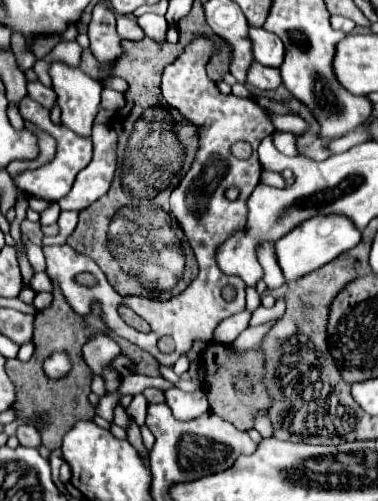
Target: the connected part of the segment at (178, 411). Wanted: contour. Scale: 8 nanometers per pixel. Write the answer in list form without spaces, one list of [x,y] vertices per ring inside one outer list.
[[[172,388],[172,390],[166,390],[164,394],[166,394],[166,404],[172,408],[174,416],[180,420],[192,420],[210,410],[204,390],[182,392],[178,388]]]

